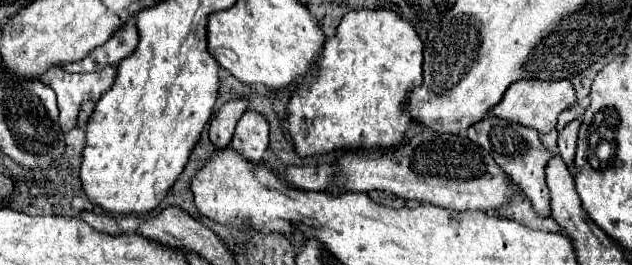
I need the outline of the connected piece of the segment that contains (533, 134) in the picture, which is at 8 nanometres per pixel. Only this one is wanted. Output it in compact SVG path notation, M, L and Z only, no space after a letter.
M485 116L485 120L473 124L467 130L469 138L479 144L481 148L485 148L495 162L511 176L511 180L515 184L521 186L523 194L531 200L533 208L537 208L537 212L541 212L543 216L551 216L549 212L549 190L545 184L545 164L549 160L549 156L553 156L551 150L547 150L541 142L539 142L539 132L533 128L525 128L517 122L511 120L503 120L497 116Z

